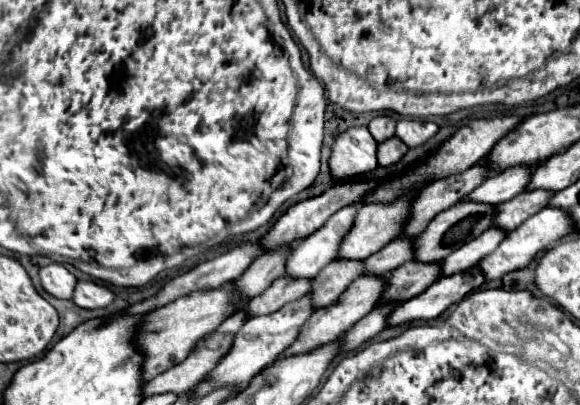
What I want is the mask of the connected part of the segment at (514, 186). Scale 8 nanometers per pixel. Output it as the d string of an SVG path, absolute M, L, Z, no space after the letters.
M511 167L509 171L501 171L501 175L489 175L479 187L475 187L463 201L499 205L521 191L525 191L525 179L533 173L535 167Z

